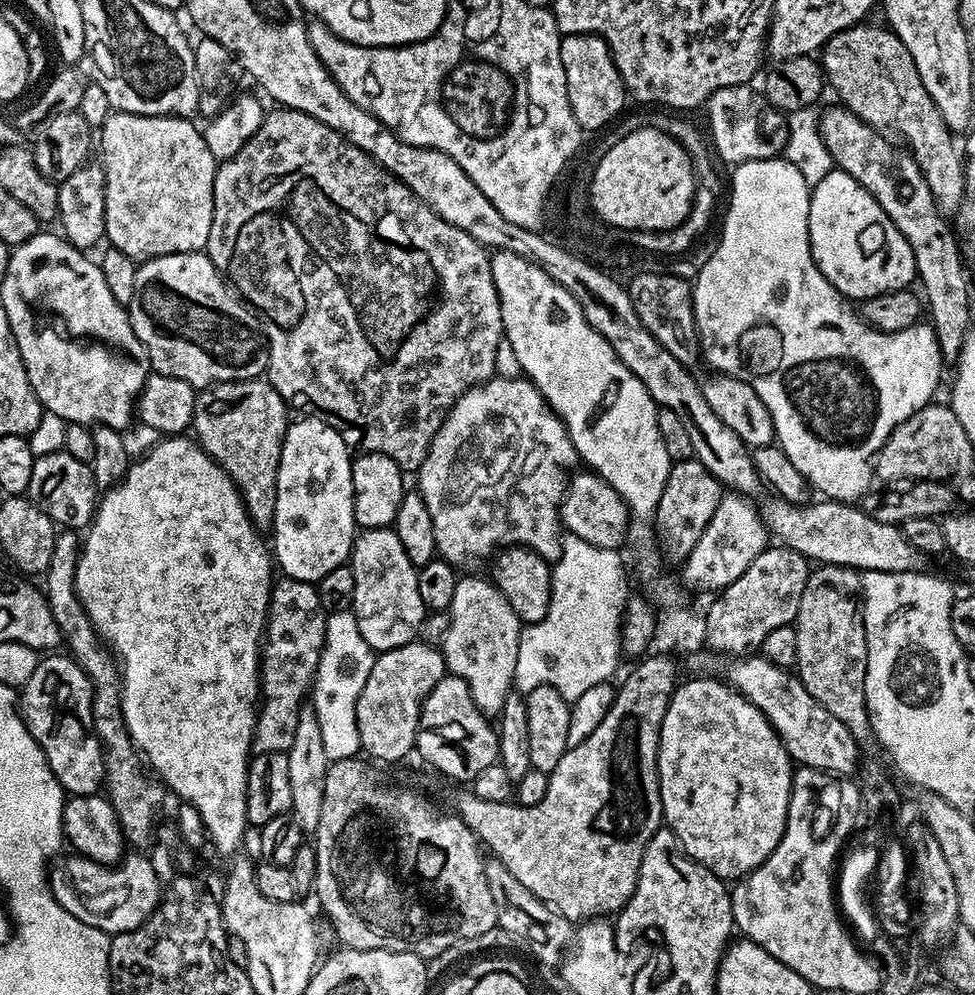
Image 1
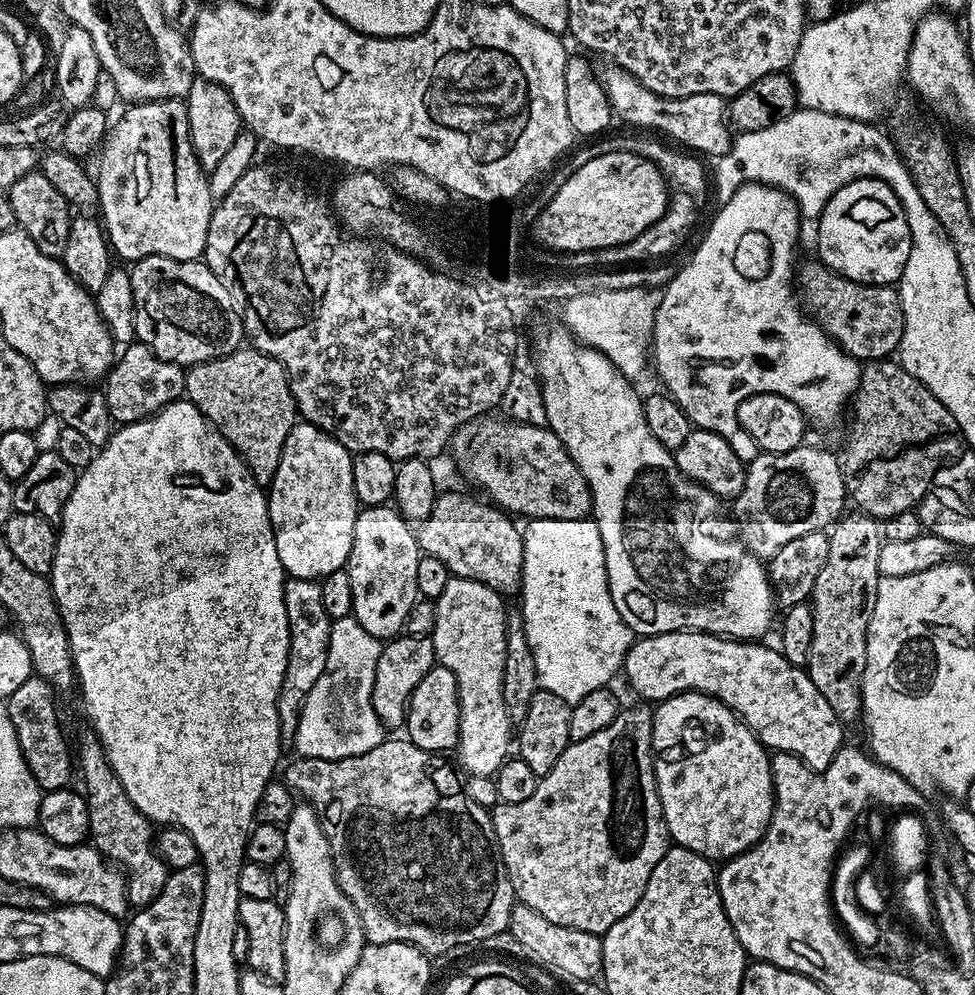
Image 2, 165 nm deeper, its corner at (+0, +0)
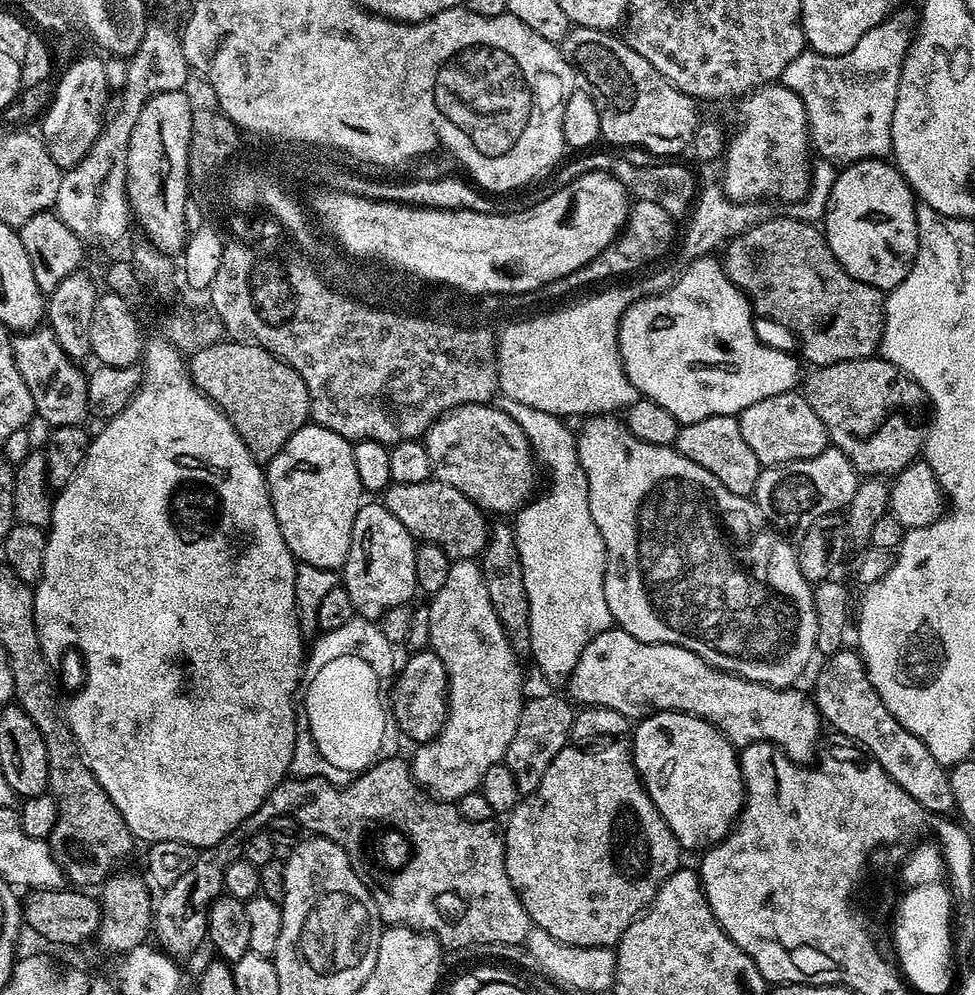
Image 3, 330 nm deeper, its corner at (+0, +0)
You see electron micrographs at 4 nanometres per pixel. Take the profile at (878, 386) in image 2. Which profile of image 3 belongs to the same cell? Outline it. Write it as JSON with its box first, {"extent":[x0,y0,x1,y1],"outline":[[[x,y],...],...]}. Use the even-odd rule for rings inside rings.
{"extent":[802,358,926,452],"outline":[[[883,358],[847,360],[816,366],[811,371],[802,380],[804,401],[823,422],[829,441],[844,452],[853,444],[854,438],[871,435],[888,416],[908,414],[911,408],[925,407],[926,404],[922,386]]]}

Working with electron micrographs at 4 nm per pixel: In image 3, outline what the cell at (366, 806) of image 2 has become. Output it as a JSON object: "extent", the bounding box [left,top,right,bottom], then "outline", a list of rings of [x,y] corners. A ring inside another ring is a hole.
{"extent":[250,758,533,950],"outline":[[[393,758],[391,760],[379,759],[372,767],[359,773],[349,782],[345,788],[339,788],[336,784],[331,784],[328,780],[323,780],[320,776],[296,776],[285,778],[262,802],[262,806],[250,821],[251,827],[256,830],[263,829],[269,820],[275,816],[289,816],[294,818],[305,833],[324,836],[332,840],[342,850],[347,852],[352,869],[358,874],[358,878],[368,887],[374,902],[378,906],[378,914],[381,921],[388,926],[399,926],[402,928],[412,928],[416,932],[427,932],[436,937],[440,942],[441,948],[451,950],[451,948],[472,948],[475,944],[496,944],[503,945],[523,945],[528,938],[528,932],[533,928],[531,918],[526,914],[514,886],[510,886],[510,878],[506,874],[506,862],[504,861],[504,838],[501,829],[495,828],[492,822],[466,822],[462,814],[458,811],[455,803],[437,800],[435,796],[429,794],[421,785],[416,783],[412,777],[412,770],[407,759]]]}

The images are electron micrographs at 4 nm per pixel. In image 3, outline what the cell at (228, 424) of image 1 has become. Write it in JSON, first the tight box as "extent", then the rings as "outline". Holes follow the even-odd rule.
{"extent":[186,342,310,462],"outline":[[[217,342],[205,348],[195,349],[186,360],[188,374],[201,394],[210,397],[224,412],[225,418],[232,423],[234,430],[240,435],[256,461],[267,462],[278,455],[282,446],[290,442],[290,438],[298,429],[309,423],[310,402],[306,382],[302,382],[298,373],[289,364],[277,358],[273,352],[267,352],[253,344],[224,343]]]}

